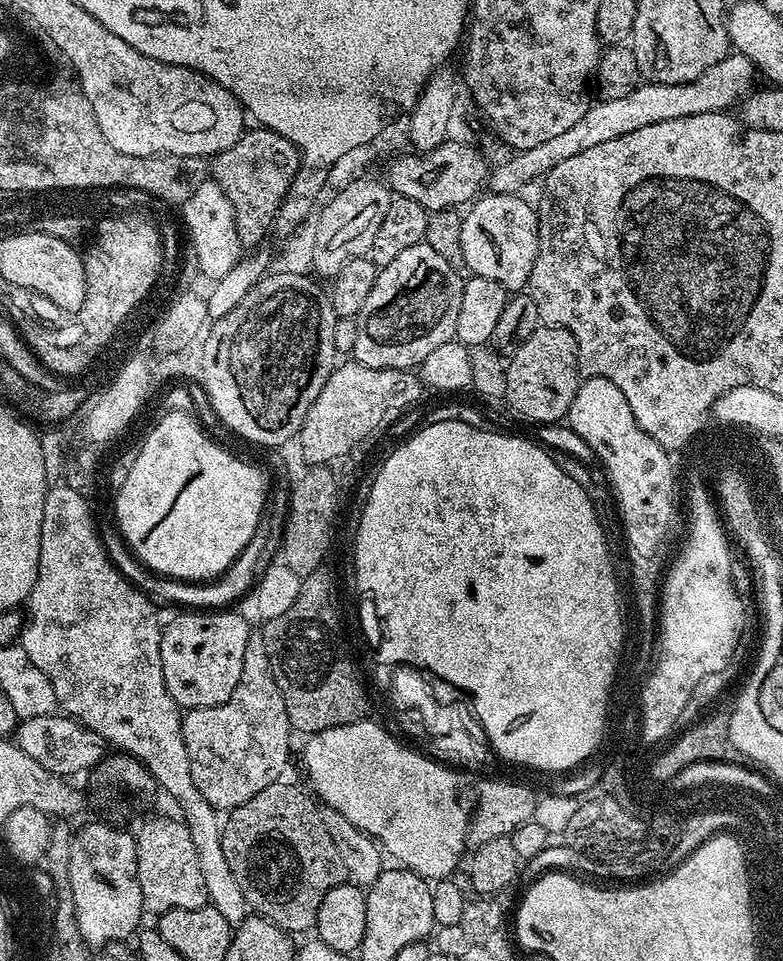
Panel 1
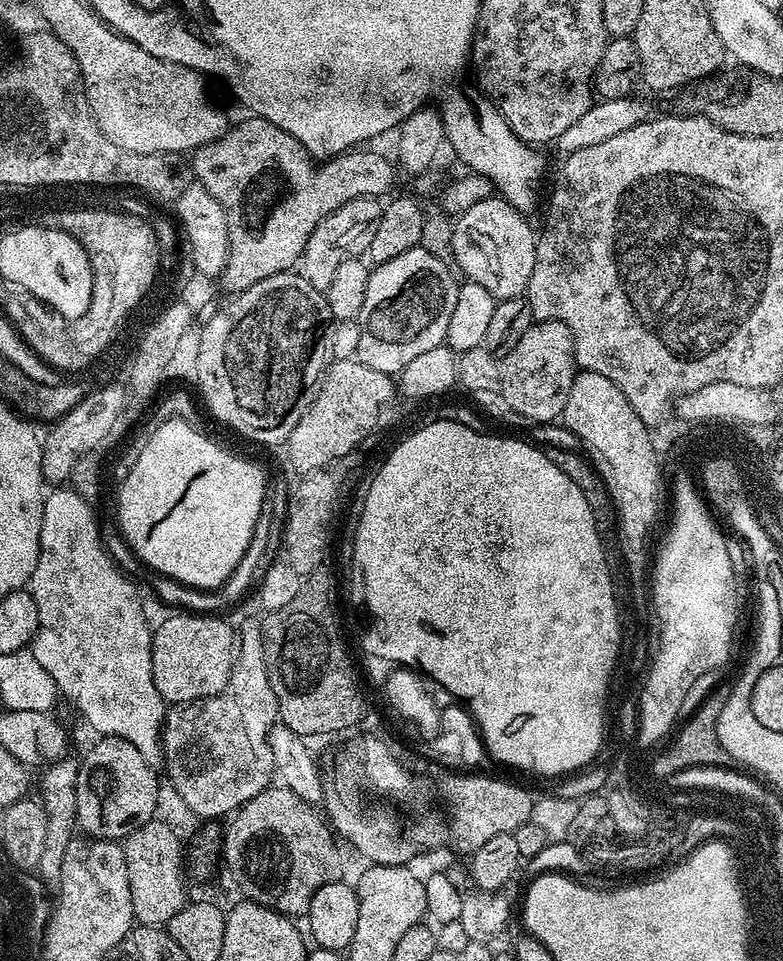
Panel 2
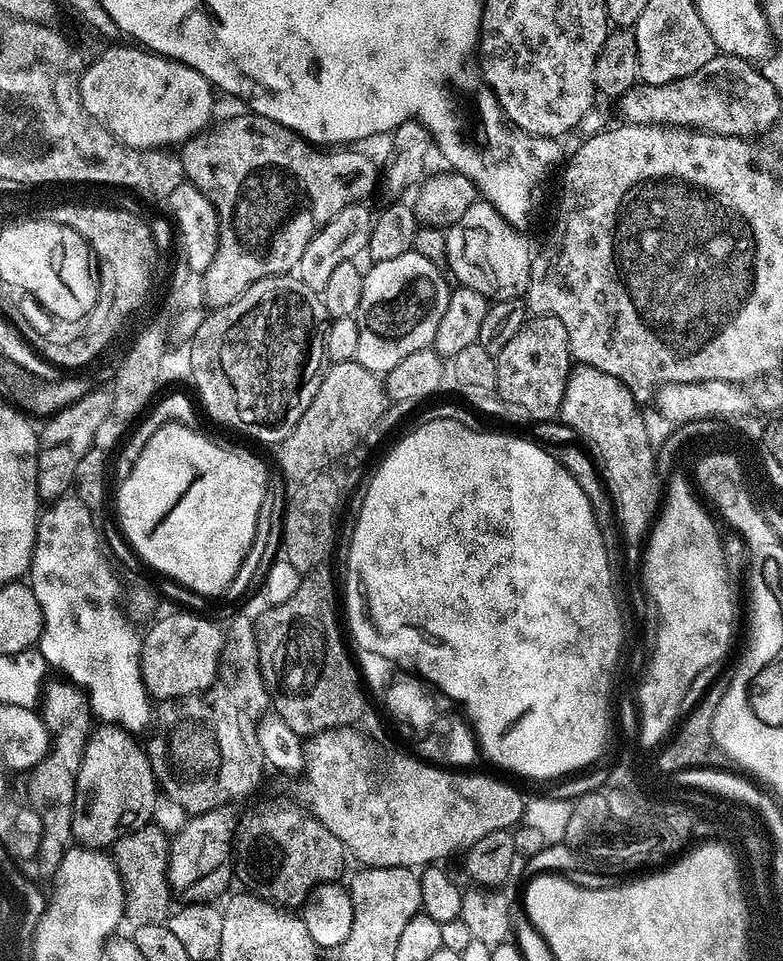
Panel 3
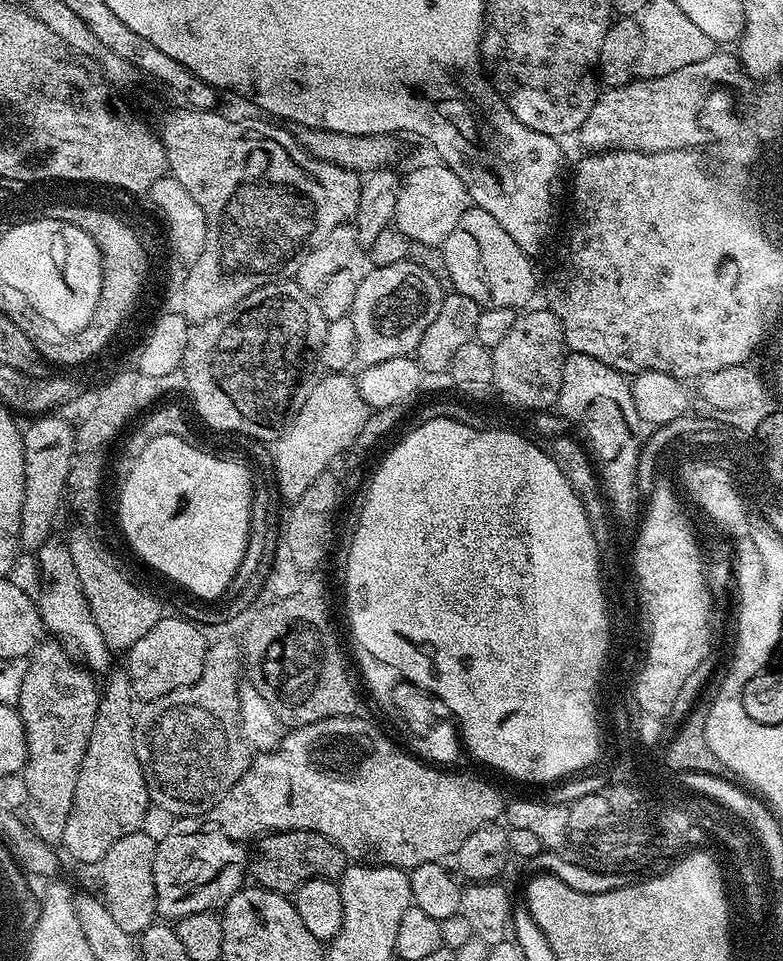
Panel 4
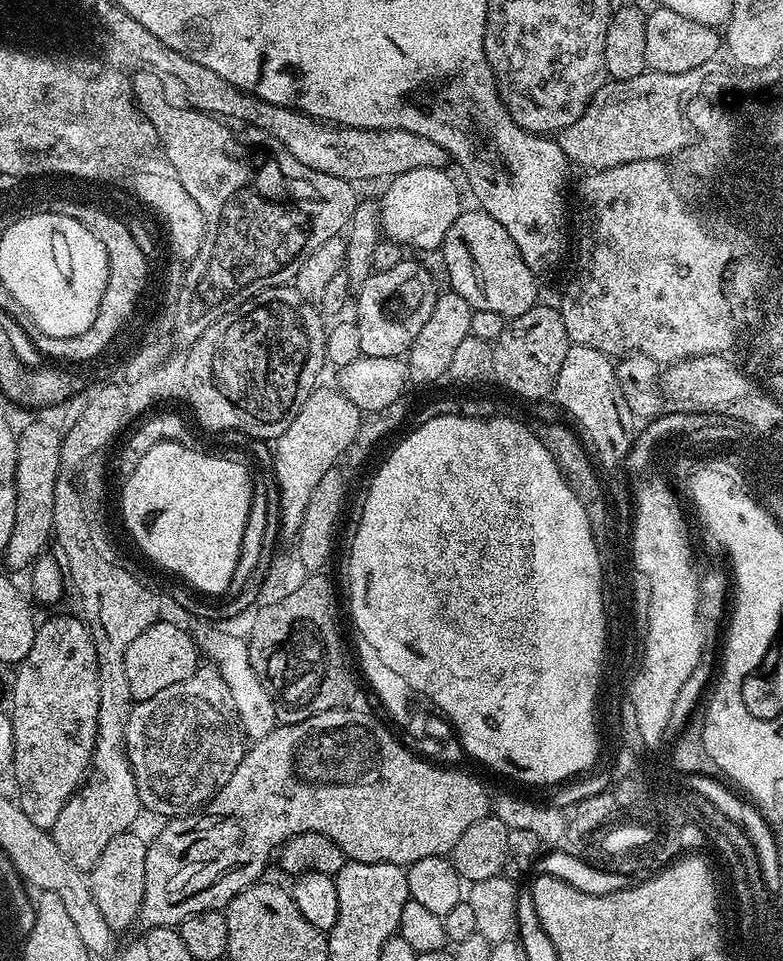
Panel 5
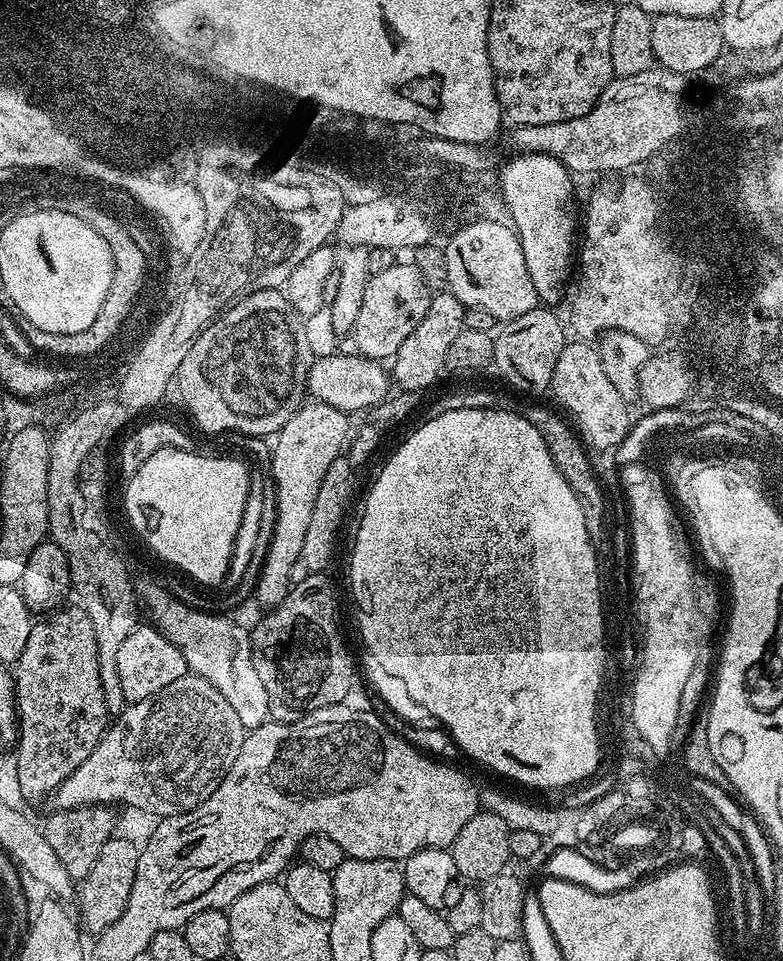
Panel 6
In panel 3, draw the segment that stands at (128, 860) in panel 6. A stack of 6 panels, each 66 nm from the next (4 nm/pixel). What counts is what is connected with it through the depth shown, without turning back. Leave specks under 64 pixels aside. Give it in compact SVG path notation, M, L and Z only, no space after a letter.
M149 822L145 828L120 837L110 848L110 855L116 861L116 870L124 887L124 920L144 930L151 929L154 924L165 923L170 915L167 872L169 843L169 837L164 837L163 830Z

